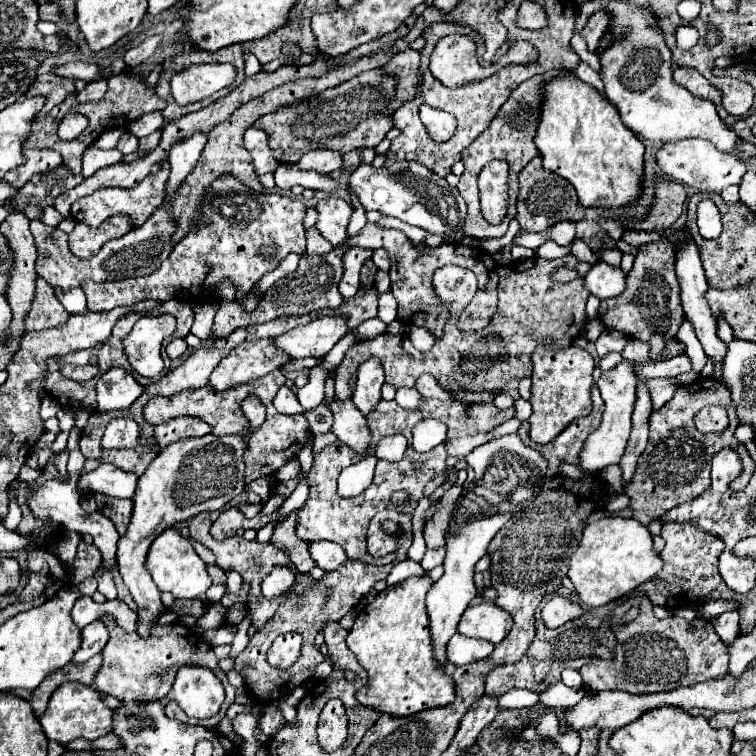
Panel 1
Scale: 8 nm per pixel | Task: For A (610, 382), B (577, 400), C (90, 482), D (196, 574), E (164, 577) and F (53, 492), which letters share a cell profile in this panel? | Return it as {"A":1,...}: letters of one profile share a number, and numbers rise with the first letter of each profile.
{"A":1,"B":2,"C":3,"D":4,"E":4,"F":5}

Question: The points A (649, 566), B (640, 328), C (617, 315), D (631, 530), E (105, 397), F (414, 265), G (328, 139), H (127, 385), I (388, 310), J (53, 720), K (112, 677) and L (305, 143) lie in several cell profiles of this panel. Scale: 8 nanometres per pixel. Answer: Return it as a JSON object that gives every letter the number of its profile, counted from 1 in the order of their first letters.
{"A":1,"B":2,"C":2,"D":1,"E":3,"F":4,"G":5,"H":3,"I":6,"J":7,"K":8,"L":5}

